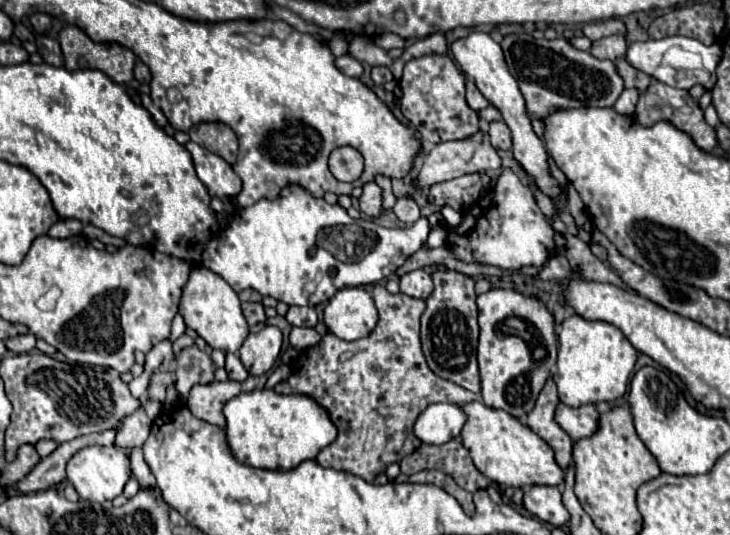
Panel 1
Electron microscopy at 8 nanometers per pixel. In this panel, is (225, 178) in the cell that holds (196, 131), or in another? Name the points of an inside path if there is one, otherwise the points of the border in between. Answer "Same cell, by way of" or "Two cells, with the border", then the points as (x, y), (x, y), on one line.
Two cells, with the border (191, 140), (199, 144), (199, 146), (203, 146), (209, 152), (221, 156), (225, 162), (232, 165)

